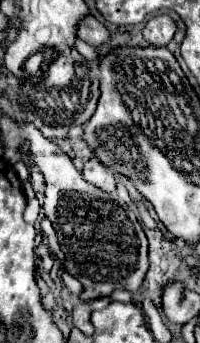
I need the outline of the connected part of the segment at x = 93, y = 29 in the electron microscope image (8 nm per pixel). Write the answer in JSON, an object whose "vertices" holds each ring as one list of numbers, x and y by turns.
{"vertices":[[87,16,81,24,79,24,79,38,89,42,91,46,105,46,111,42,111,34,109,30,95,18,95,16]]}

